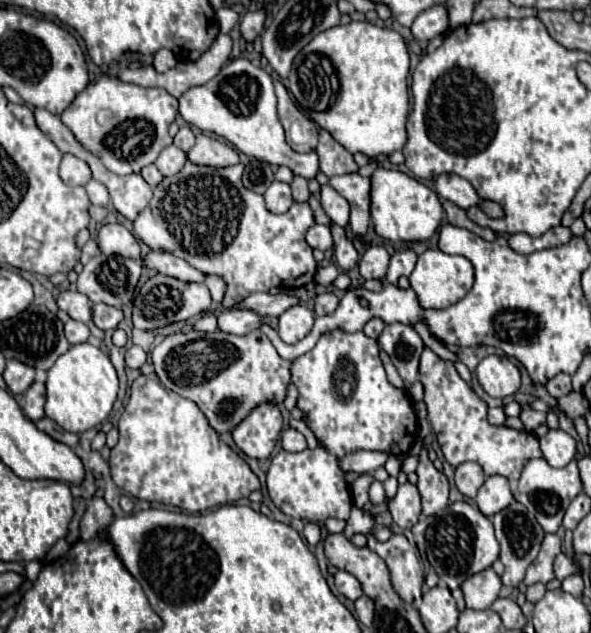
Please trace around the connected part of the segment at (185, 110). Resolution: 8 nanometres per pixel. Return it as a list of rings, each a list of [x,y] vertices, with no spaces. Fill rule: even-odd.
[[[247,58],[227,62],[213,80],[183,92],[179,100],[179,112],[191,126],[203,132],[223,136],[247,156],[275,166],[289,166],[295,174],[307,180],[315,178],[319,172],[319,158],[315,152],[299,154],[293,152],[285,142],[283,126],[277,118],[277,98],[273,90],[273,80],[263,68],[253,66]]]

